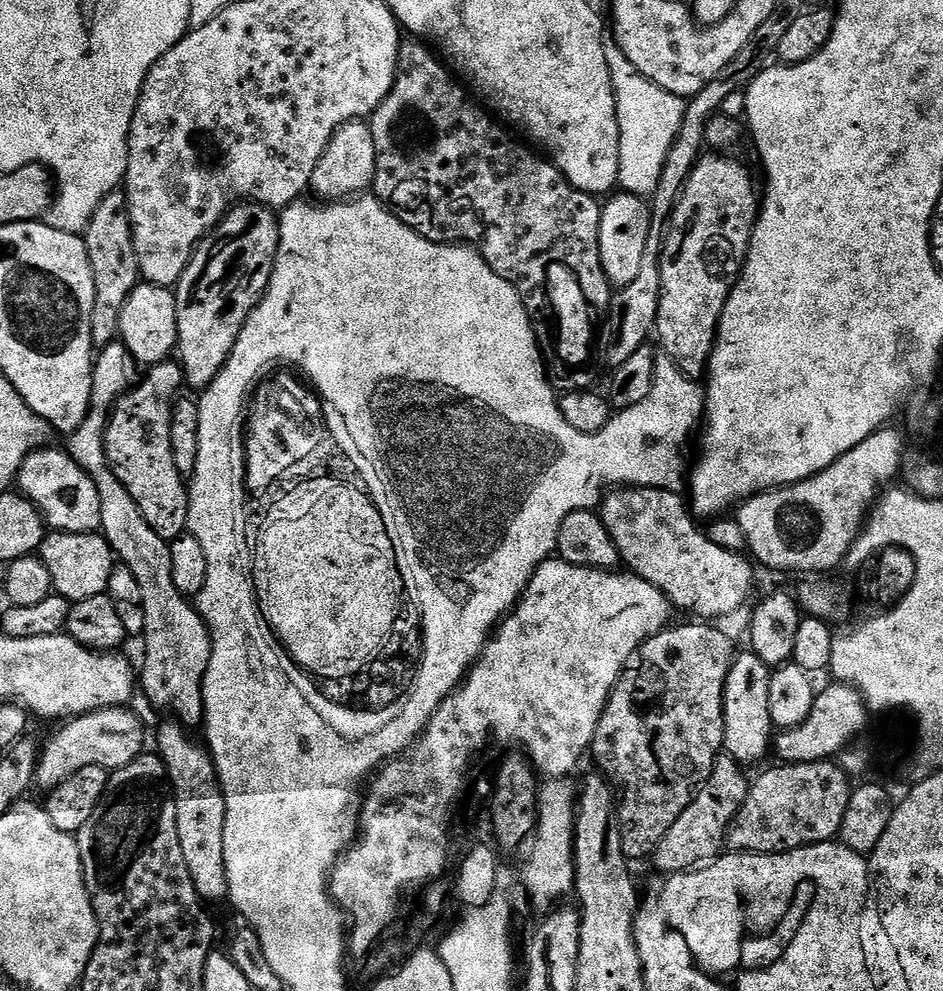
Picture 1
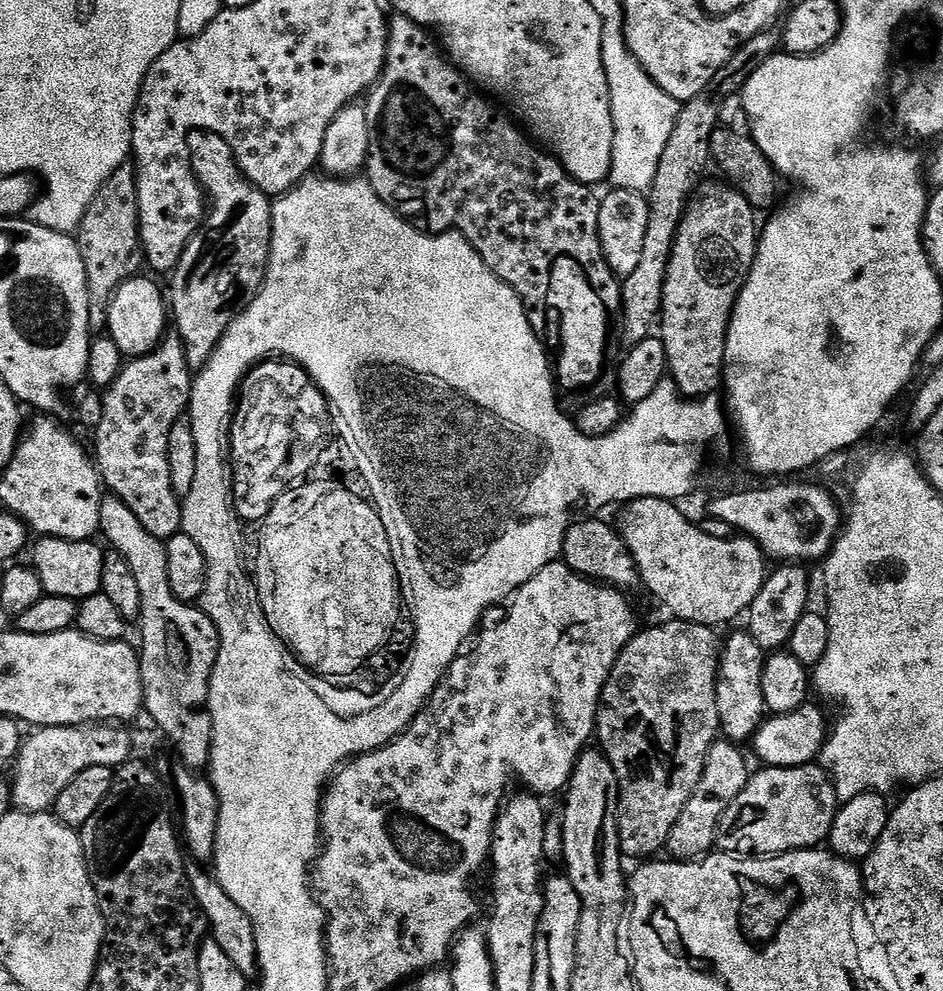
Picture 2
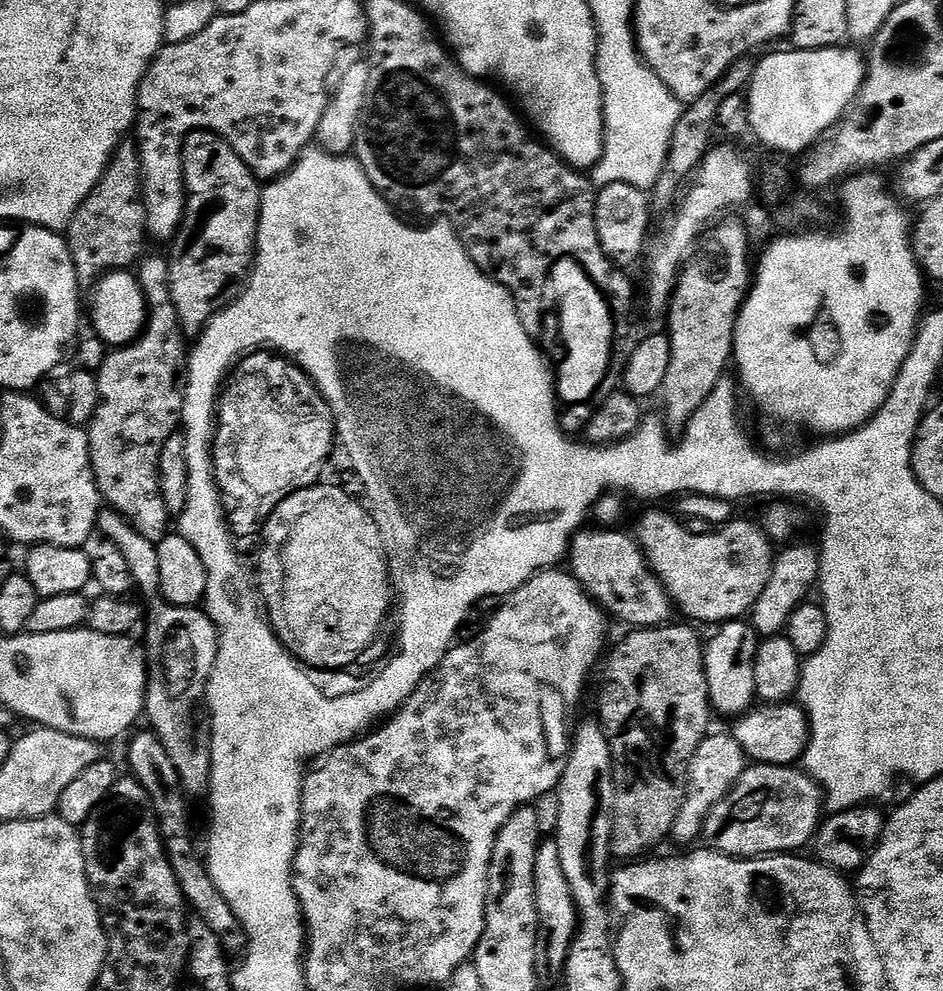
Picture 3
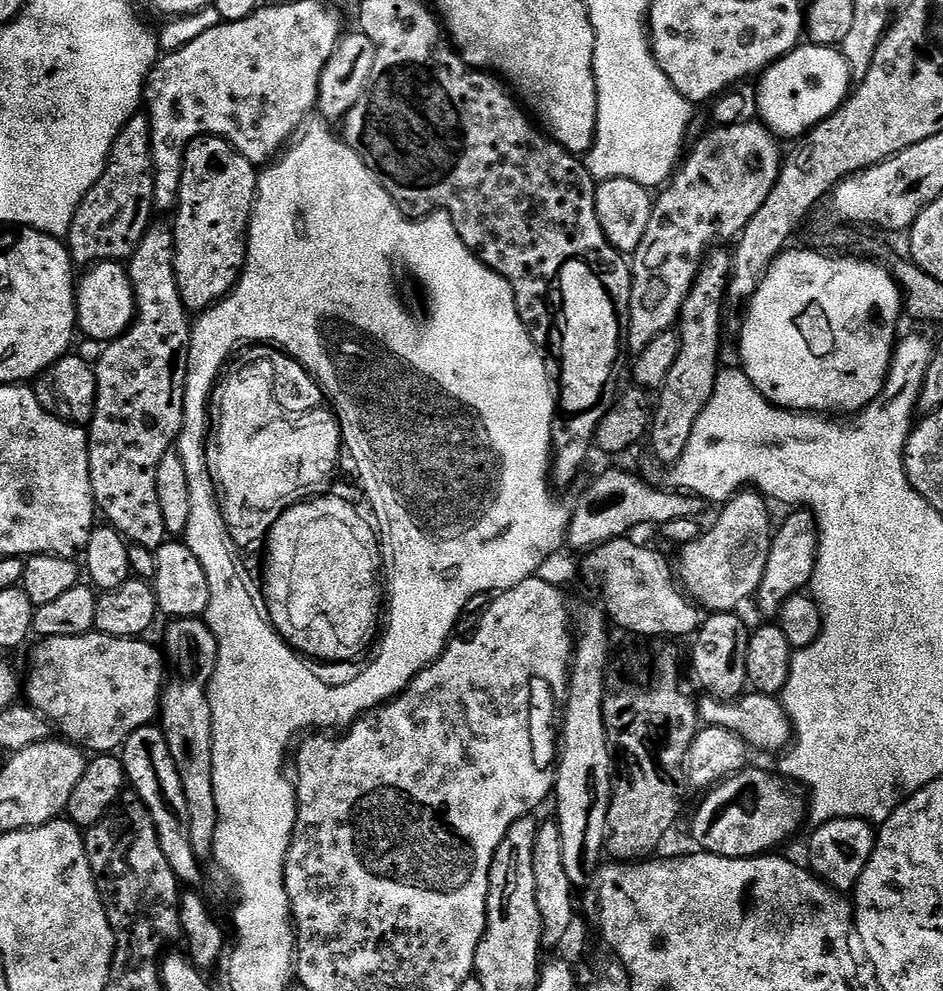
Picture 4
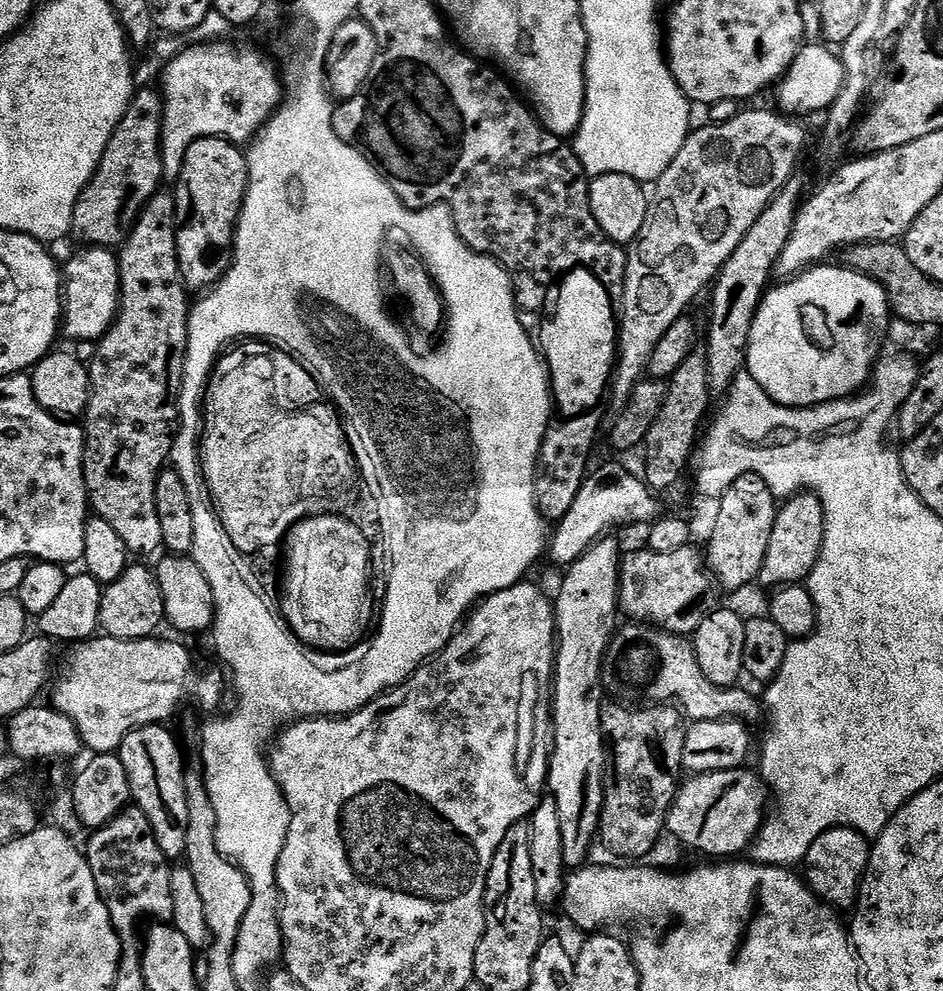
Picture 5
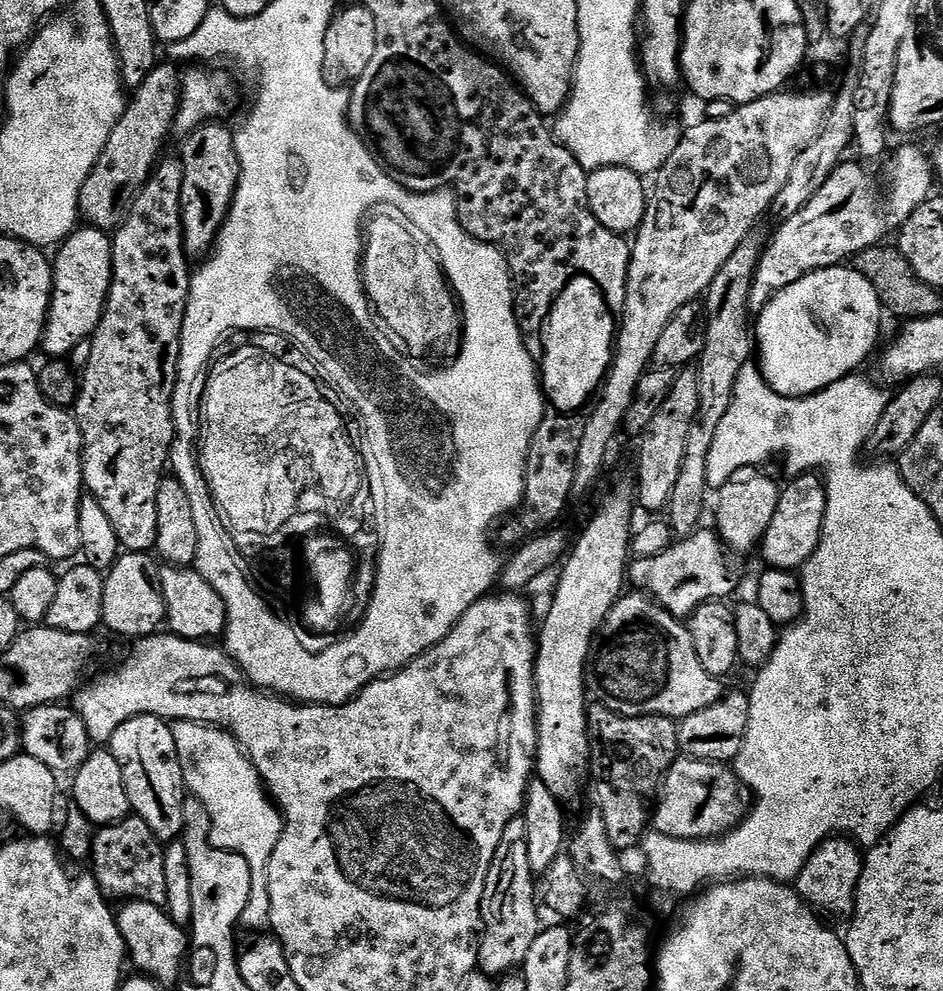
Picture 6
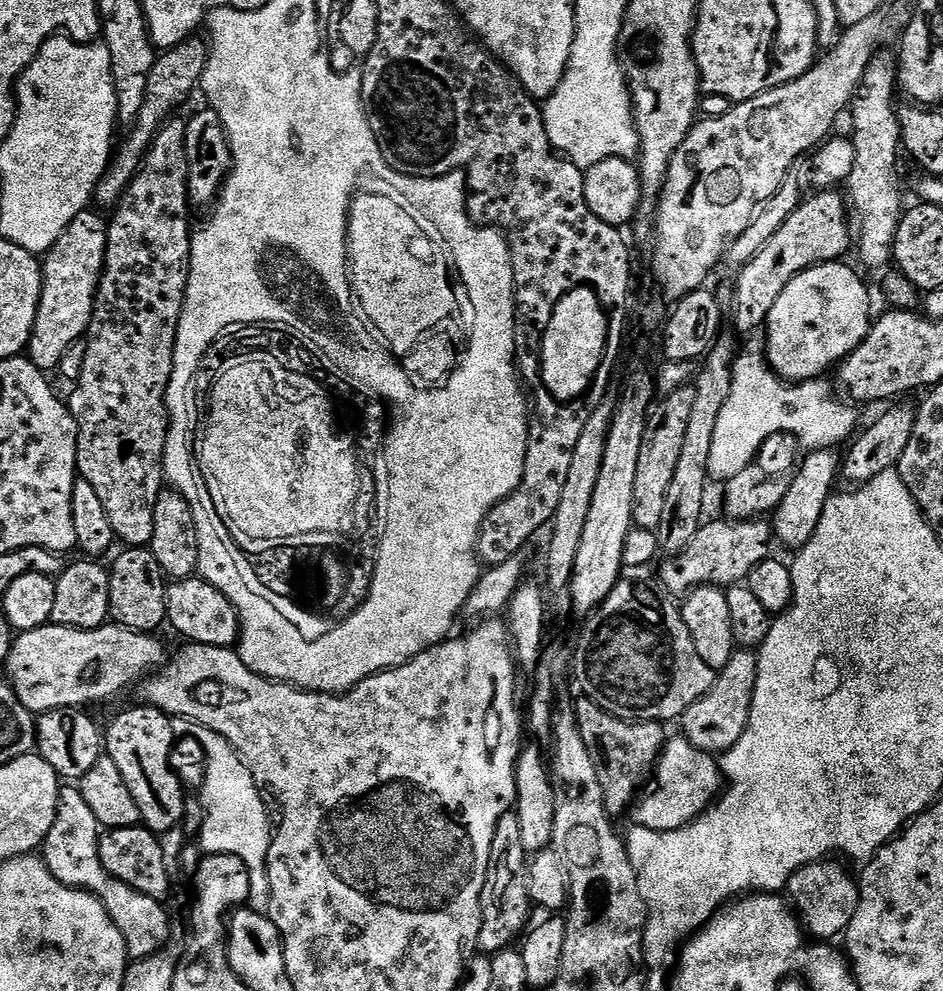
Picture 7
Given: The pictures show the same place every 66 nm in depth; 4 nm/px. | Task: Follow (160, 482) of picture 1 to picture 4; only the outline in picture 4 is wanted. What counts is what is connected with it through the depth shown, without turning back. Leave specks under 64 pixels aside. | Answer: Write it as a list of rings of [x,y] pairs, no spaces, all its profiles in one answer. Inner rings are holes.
[[[156,222],[149,227],[148,233],[142,238],[142,242],[138,242],[131,260],[127,261],[126,271],[136,295],[136,318],[132,321],[132,325],[117,340],[111,341],[103,349],[100,360],[94,365],[96,381],[98,382],[98,398],[96,399],[96,409],[92,415],[92,422],[86,428],[88,434],[88,457],[90,458],[90,482],[92,483],[92,493],[96,499],[99,515],[103,519],[105,516],[108,519],[105,521],[115,528],[128,541],[129,545],[149,550],[161,548],[164,541],[169,539],[166,522],[162,522],[162,510],[158,507],[158,486],[154,486],[154,478],[158,478],[158,462],[162,462],[162,454],[173,451],[184,425],[184,387],[186,386],[186,374],[188,373],[188,355],[190,354],[190,346],[192,345],[190,313],[184,307],[182,294],[178,294],[178,282],[174,274],[175,257],[176,247],[174,246],[171,227],[167,223],[164,225]]]

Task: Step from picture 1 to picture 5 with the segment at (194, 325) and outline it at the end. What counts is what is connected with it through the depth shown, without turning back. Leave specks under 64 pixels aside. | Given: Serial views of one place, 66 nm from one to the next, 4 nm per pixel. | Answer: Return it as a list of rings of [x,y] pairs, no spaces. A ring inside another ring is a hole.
[[[203,136],[201,140],[195,140],[186,150],[186,158],[182,162],[182,170],[179,178],[174,181],[174,195],[176,197],[176,241],[178,242],[178,266],[184,279],[184,286],[189,293],[200,294],[205,290],[211,289],[212,285],[228,271],[230,263],[230,253],[236,239],[236,223],[240,217],[240,211],[246,198],[248,189],[248,157],[237,145],[231,144],[223,136]]]

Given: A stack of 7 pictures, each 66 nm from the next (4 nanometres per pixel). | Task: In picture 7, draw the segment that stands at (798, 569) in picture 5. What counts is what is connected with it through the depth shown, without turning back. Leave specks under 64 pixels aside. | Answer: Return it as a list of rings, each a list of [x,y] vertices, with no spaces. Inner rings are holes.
[[[824,450],[819,454],[808,454],[800,464],[800,469],[788,481],[786,498],[776,507],[774,513],[774,536],[781,540],[791,550],[799,550],[814,538],[814,534],[824,524],[824,511],[828,508],[828,501],[834,495],[832,487],[836,484],[836,476],[841,475],[842,460],[832,450]],[[776,519],[776,520],[775,520]]]

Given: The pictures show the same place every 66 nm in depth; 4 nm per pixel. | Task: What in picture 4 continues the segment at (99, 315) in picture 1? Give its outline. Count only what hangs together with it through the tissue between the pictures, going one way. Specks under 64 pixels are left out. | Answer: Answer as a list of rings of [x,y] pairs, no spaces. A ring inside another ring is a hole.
[[[137,114],[122,126],[118,138],[114,138],[114,146],[108,155],[106,170],[94,186],[82,198],[78,210],[74,214],[74,222],[70,222],[70,230],[66,237],[68,255],[72,257],[73,265],[91,266],[97,262],[114,260],[127,262],[131,260],[138,242],[148,233],[154,217],[154,166],[152,165],[152,143],[150,142],[150,122],[147,115]]]

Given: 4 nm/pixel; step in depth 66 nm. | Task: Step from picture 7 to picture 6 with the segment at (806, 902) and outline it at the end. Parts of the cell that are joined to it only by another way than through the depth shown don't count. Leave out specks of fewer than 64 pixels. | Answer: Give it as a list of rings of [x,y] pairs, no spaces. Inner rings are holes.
[[[829,838],[804,863],[804,869],[796,875],[794,887],[796,893],[817,913],[825,917],[845,916],[848,918],[856,911],[856,887],[862,878],[863,869],[864,856],[861,849],[851,839]]]

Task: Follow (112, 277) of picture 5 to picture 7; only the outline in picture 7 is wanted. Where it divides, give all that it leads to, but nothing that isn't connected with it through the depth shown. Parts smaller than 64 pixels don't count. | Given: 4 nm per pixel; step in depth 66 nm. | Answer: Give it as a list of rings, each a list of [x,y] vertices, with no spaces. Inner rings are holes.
[[[85,210],[66,226],[58,242],[43,257],[44,290],[32,328],[32,339],[26,349],[32,364],[45,374],[59,369],[63,356],[72,344],[85,339],[92,326],[92,315],[96,309],[96,291],[104,273],[104,259],[108,245],[108,224],[96,210]]]

